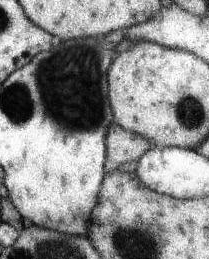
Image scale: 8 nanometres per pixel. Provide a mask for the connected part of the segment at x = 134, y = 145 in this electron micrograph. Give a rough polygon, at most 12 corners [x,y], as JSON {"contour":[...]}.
{"contour":[[112,124],[106,134],[108,160],[138,160],[153,143]]}

